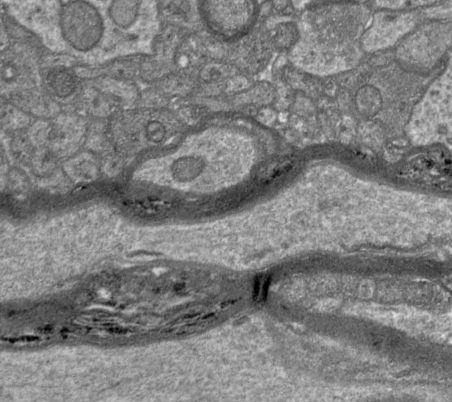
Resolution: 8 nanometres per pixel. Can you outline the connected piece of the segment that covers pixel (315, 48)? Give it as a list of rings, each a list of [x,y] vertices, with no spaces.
[[[326,1],[309,6],[299,13],[297,39],[287,50],[289,65],[321,80],[352,71],[366,59],[360,38],[369,27],[372,15],[373,9],[368,4],[353,1]]]

